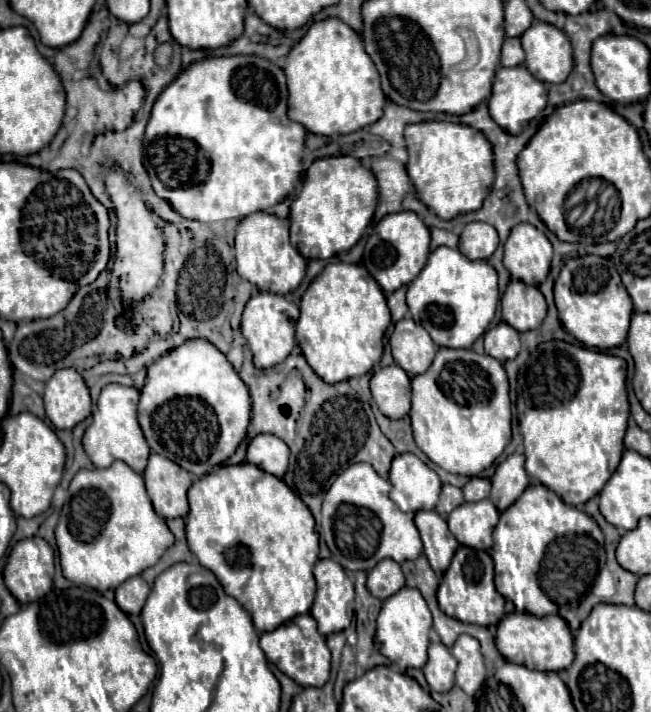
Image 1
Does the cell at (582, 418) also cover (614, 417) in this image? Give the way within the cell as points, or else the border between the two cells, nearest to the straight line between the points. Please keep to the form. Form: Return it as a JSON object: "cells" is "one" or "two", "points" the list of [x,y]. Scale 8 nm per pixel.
{"cells":"one","points":[[598,421]]}

